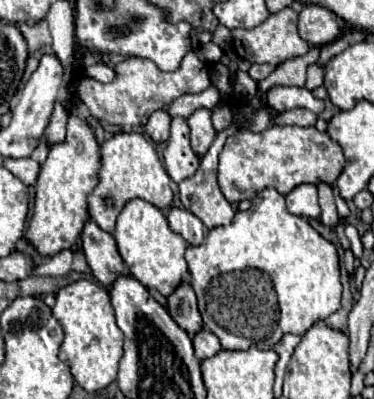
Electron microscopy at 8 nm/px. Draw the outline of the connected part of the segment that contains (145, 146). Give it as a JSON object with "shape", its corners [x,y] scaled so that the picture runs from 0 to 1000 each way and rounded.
{"shape":[[[310,333],[299,348],[283,348],[267,368],[267,454],[251,479],[235,489],[235,534],[278,579],[299,584],[310,544],[321,539],[337,504],[374,494],[422,524],[449,519],[465,499],[455,474],[455,444],[412,373],[412,363],[374,333]]]}

